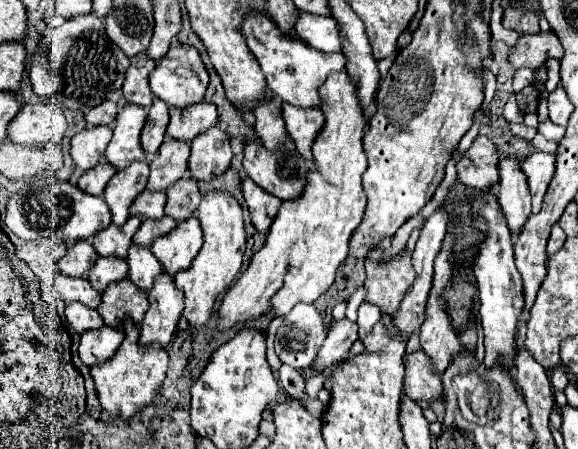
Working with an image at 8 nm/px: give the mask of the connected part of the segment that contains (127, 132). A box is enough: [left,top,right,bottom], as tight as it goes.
[105,104,147,170]

